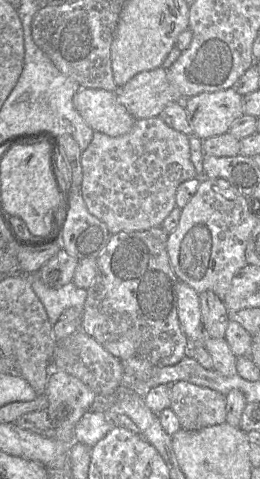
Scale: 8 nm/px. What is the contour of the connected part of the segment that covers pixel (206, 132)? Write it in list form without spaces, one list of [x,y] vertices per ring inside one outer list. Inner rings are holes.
[[[232,88],[216,92],[204,92],[185,98],[183,105],[194,135],[201,140],[205,140],[227,133],[232,123],[243,115],[242,99],[243,96]]]

